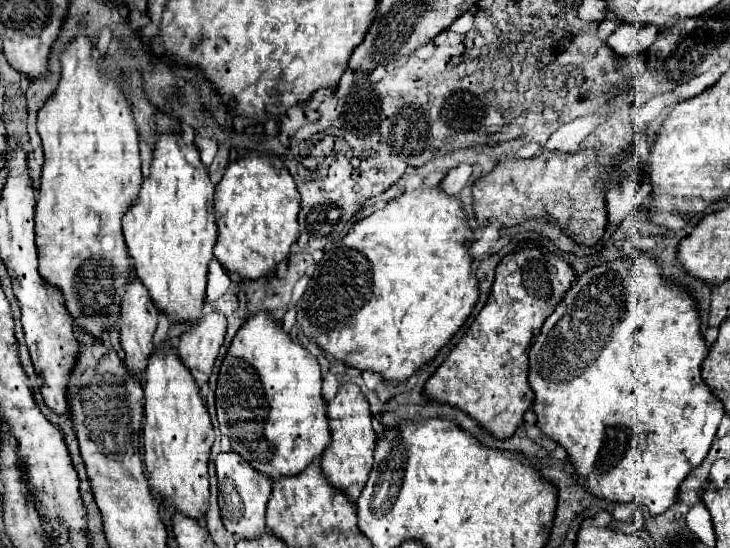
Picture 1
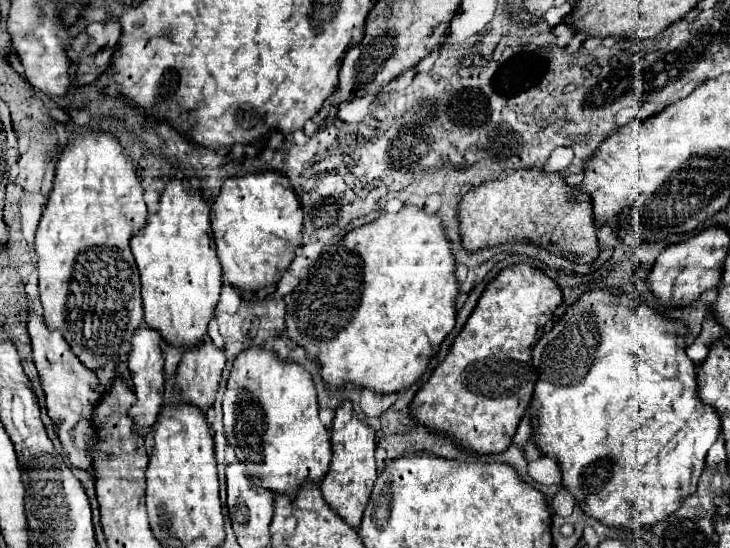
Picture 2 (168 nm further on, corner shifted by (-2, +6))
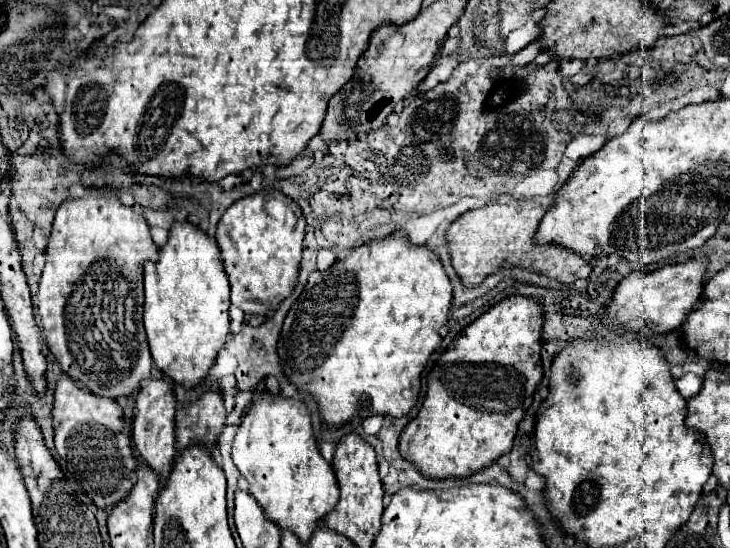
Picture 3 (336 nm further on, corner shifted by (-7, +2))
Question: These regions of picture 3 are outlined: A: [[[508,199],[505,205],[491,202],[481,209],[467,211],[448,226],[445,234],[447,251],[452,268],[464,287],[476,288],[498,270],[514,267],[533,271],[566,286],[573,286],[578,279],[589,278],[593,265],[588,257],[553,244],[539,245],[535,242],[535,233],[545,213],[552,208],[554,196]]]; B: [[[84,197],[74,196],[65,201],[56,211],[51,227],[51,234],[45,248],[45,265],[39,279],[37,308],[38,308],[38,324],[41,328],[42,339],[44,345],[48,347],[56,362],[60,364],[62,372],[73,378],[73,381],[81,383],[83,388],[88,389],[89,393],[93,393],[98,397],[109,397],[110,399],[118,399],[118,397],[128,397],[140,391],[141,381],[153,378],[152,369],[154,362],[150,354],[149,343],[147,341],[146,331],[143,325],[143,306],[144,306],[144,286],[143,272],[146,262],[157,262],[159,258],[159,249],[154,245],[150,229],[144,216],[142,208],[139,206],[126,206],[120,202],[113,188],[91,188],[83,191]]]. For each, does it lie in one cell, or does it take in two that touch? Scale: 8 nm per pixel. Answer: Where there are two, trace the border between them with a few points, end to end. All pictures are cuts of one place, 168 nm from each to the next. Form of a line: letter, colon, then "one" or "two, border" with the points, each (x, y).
A: one
B: one

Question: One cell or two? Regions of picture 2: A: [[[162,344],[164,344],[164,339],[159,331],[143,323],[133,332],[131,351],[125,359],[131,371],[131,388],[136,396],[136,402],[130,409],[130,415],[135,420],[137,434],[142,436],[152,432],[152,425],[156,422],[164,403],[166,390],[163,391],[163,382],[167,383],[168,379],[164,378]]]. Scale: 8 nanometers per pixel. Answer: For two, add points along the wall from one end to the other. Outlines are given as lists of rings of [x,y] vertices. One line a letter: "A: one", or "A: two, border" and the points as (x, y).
A: one

